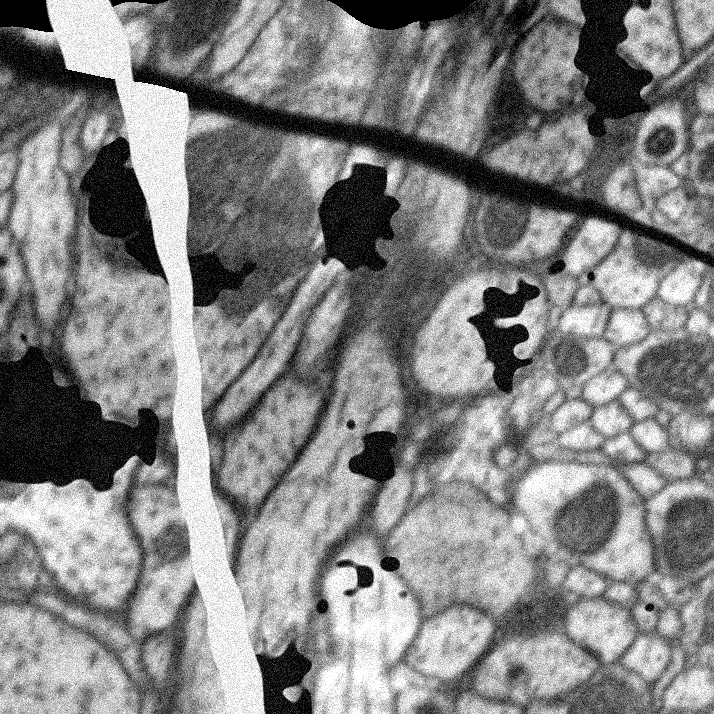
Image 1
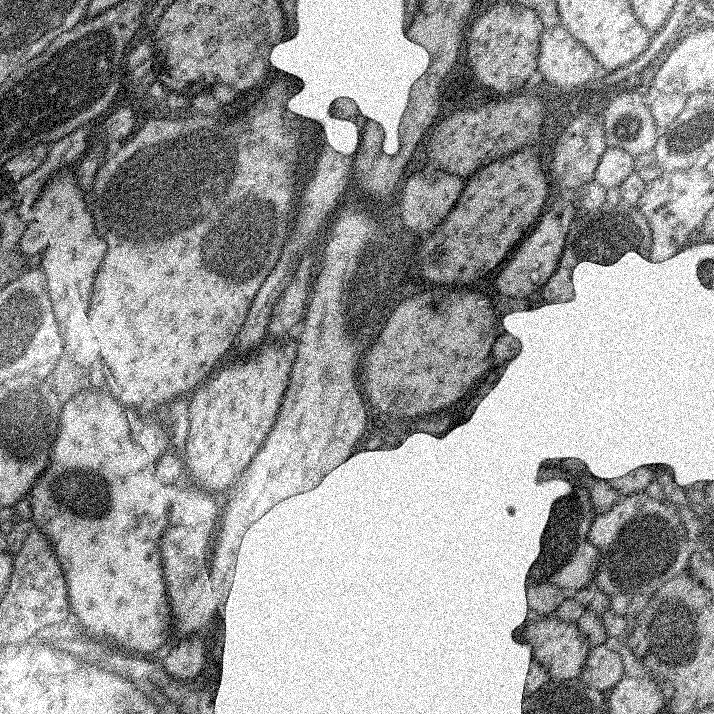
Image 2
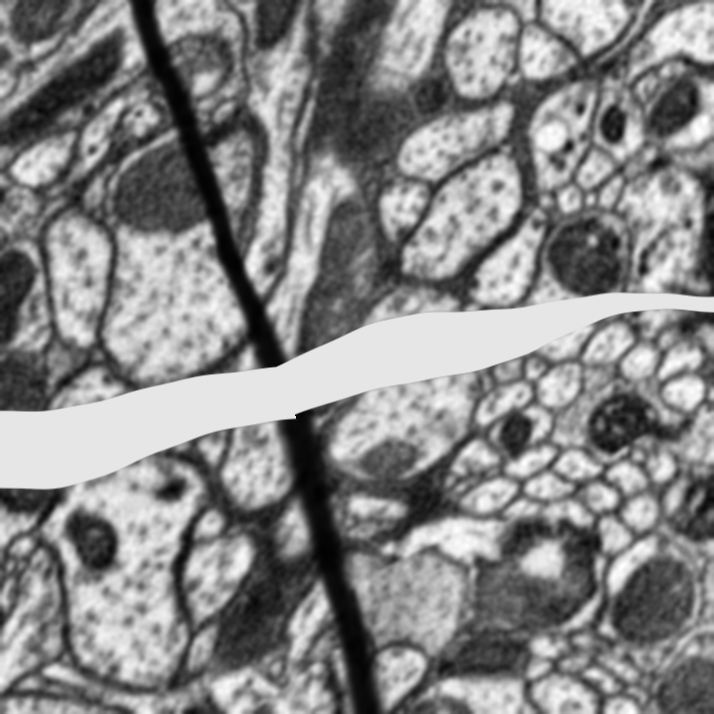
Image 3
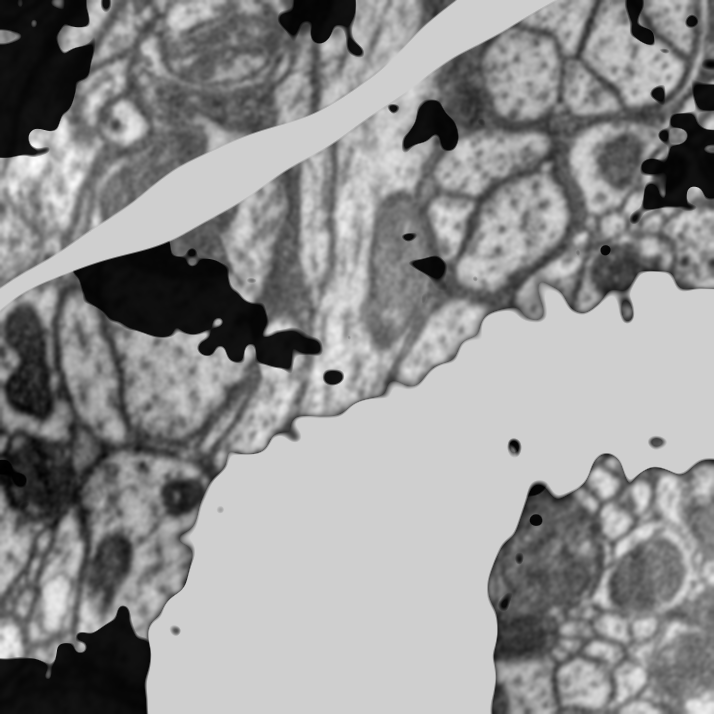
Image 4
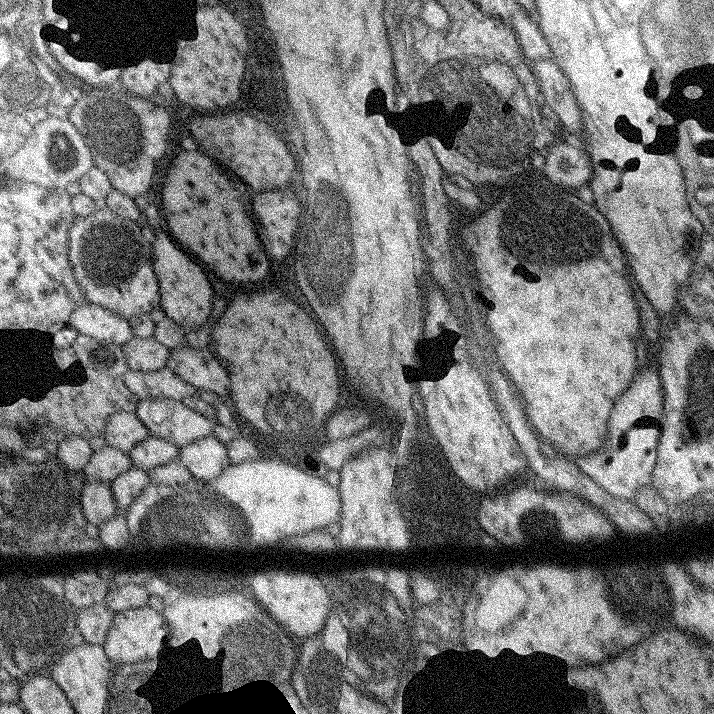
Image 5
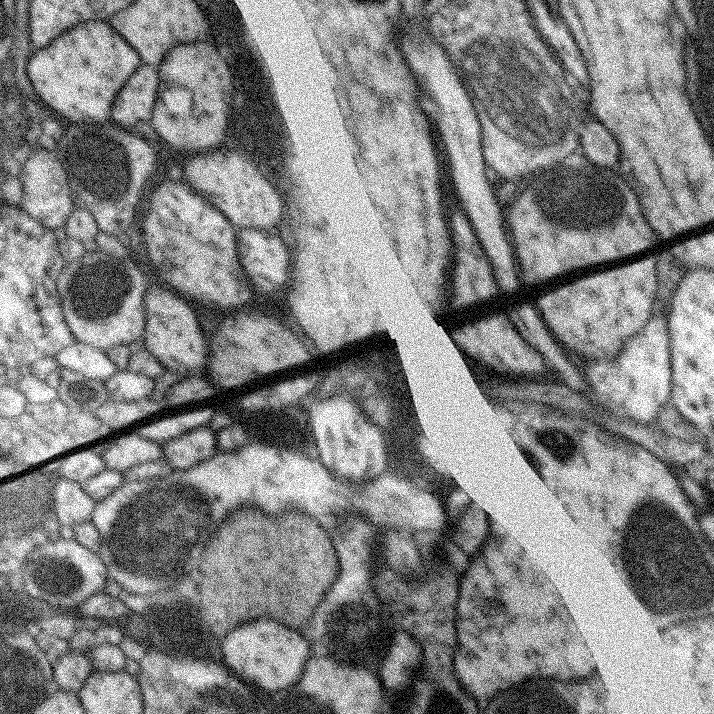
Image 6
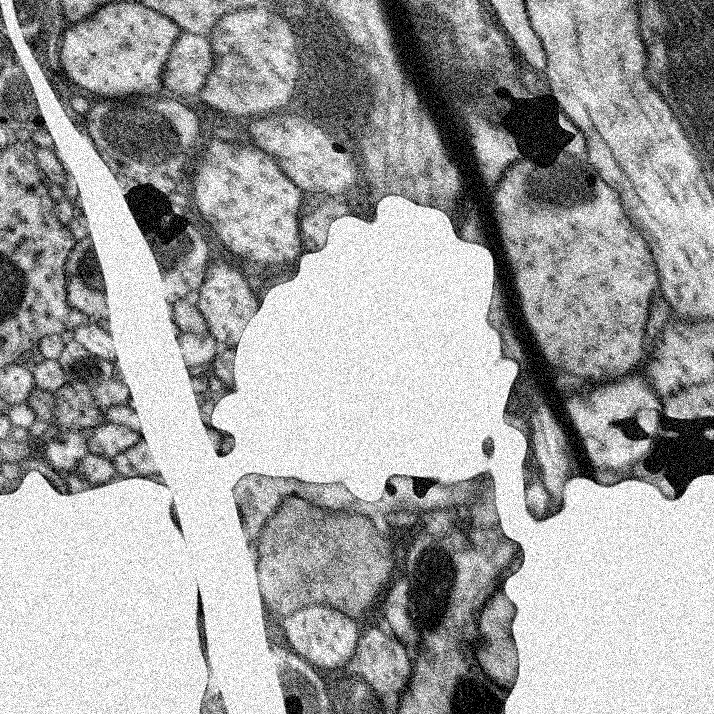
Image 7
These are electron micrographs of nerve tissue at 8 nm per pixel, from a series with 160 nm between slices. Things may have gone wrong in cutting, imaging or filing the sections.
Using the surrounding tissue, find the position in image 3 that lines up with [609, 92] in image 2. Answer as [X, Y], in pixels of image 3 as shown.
[586, 78]

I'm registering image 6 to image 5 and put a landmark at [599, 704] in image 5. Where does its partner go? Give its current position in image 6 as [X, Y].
[577, 710]

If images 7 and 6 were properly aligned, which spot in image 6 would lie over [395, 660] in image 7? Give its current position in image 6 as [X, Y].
[360, 663]

